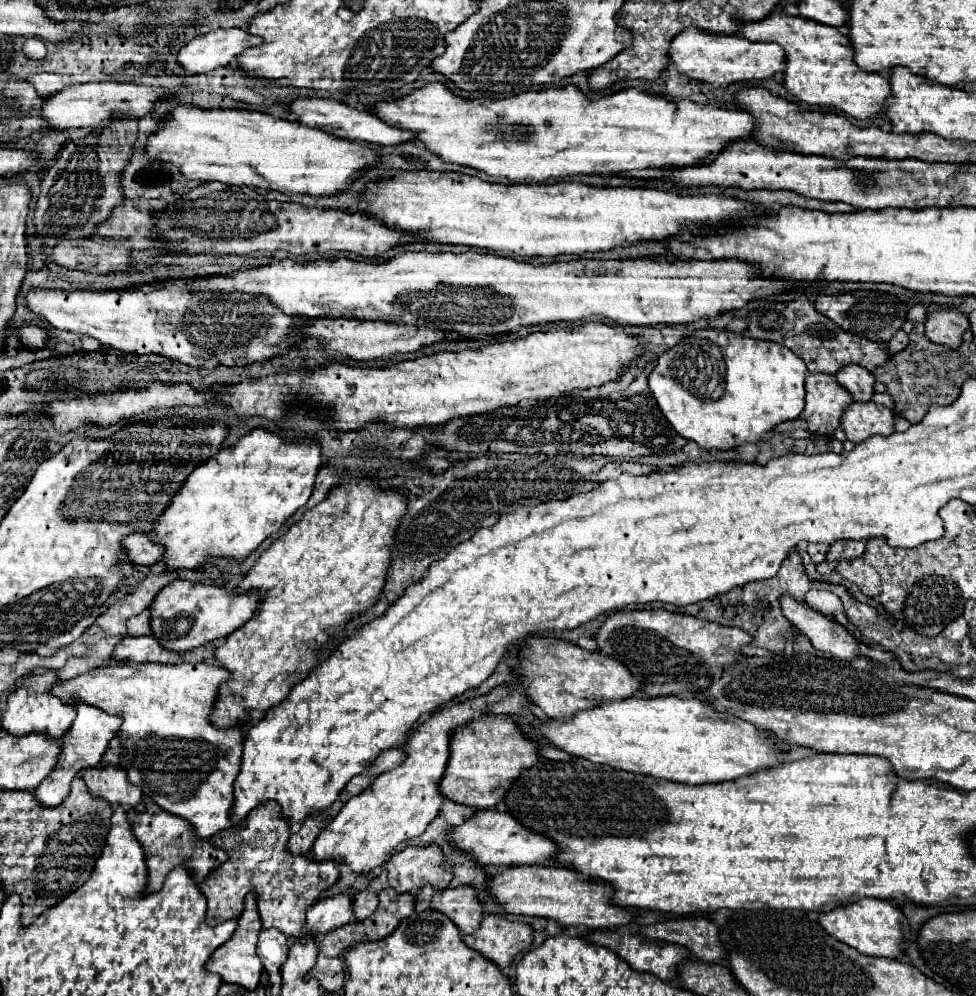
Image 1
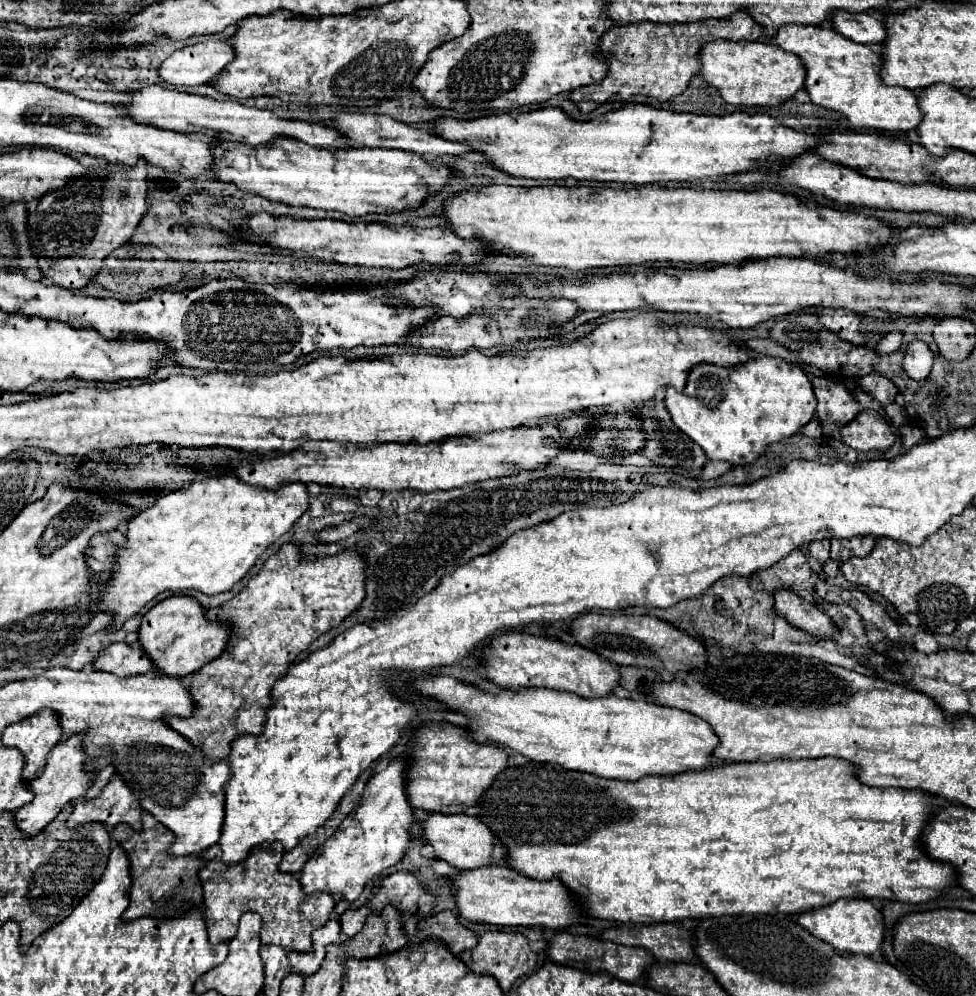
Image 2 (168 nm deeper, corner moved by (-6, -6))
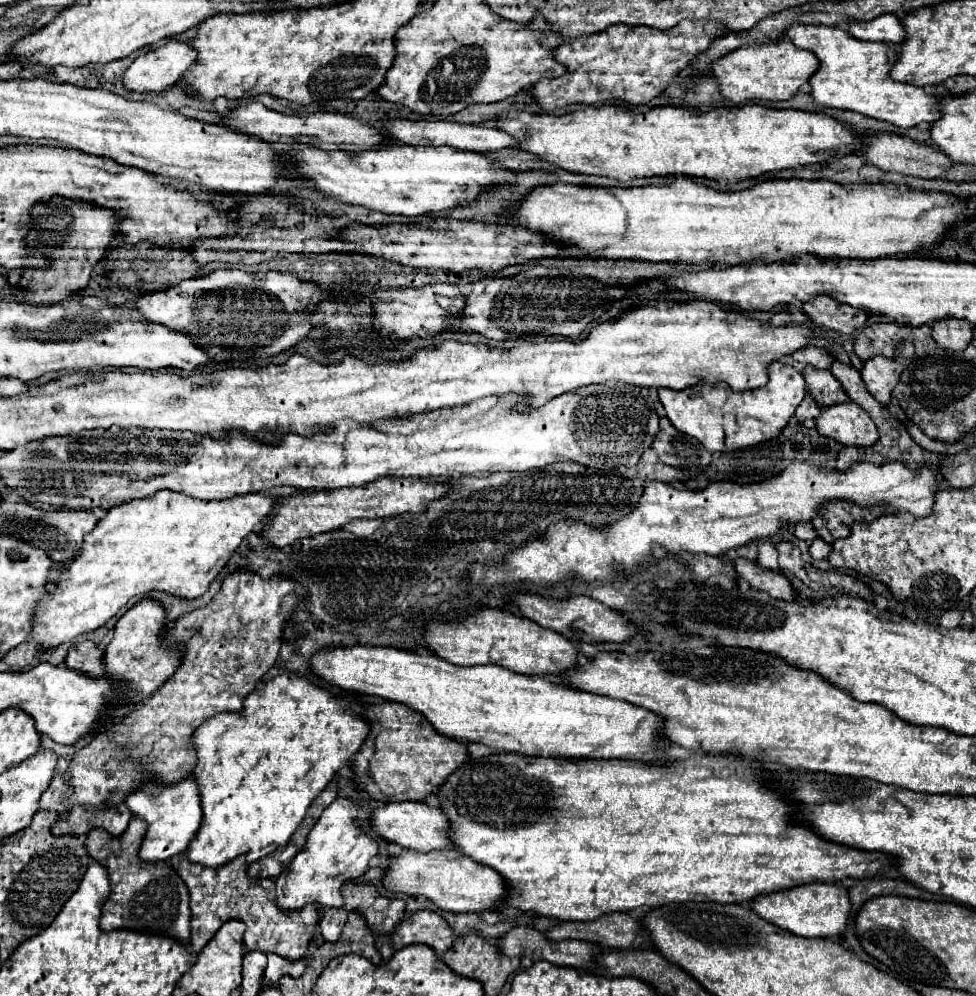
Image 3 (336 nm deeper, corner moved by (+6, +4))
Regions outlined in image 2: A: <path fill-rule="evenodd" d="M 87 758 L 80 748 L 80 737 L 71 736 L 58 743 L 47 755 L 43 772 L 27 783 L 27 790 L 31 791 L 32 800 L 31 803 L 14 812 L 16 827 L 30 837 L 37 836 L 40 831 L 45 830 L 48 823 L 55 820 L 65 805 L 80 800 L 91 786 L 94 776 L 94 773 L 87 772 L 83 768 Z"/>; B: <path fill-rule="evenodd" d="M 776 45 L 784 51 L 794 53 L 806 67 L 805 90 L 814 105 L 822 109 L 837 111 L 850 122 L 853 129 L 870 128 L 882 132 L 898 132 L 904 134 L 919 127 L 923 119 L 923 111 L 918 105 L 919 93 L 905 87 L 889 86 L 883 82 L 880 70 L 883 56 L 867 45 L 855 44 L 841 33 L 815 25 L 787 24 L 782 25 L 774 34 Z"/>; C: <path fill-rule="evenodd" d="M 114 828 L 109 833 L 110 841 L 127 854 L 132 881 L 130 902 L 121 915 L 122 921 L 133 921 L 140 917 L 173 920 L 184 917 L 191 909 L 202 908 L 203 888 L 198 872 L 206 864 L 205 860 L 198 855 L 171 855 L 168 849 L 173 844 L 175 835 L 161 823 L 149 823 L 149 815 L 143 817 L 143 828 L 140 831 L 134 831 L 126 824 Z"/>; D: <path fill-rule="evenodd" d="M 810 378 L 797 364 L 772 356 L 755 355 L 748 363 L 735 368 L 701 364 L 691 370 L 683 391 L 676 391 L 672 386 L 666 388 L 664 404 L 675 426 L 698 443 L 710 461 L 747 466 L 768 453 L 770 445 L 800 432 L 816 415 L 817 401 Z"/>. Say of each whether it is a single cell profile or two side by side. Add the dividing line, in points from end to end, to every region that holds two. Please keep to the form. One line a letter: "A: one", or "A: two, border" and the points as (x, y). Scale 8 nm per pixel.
A: one
B: one
C: one
D: one

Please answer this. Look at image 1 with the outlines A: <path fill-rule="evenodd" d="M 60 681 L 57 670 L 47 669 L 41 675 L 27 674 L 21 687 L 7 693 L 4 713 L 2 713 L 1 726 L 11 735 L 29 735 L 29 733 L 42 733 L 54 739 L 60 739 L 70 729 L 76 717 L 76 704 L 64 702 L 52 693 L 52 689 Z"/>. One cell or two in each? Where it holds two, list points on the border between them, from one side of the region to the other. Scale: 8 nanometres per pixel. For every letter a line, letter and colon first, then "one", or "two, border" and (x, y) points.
A: one

